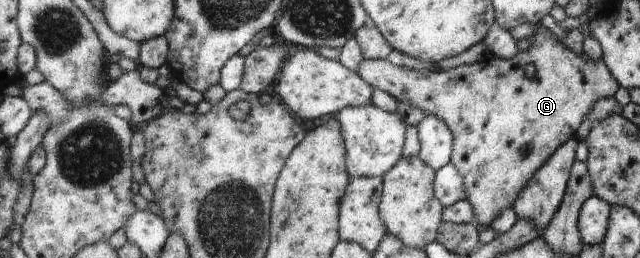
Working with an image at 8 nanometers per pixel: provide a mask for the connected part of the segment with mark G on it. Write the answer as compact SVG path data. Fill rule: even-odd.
M540 24L536 32L531 36L532 42L530 42L530 48L525 51L518 51L518 54L514 58L490 58L490 60L480 59L471 65L458 65L450 70L436 70L431 72L428 69L421 71L405 69L402 67L395 67L388 59L364 59L361 62L361 66L358 66L357 73L361 75L370 86L375 89L382 89L384 92L388 92L395 99L400 102L406 102L406 104L412 104L420 110L430 113L442 119L449 130L453 133L453 154L451 163L456 167L456 170L460 172L462 180L464 180L464 190L466 190L465 200L472 204L472 210L474 210L474 224L480 229L488 228L496 220L498 216L505 209L508 209L513 205L513 202L520 196L522 190L529 181L536 176L536 172L565 144L566 140L570 140L574 136L574 130L568 122L582 122L586 118L586 114L592 110L594 102L600 100L600 96L612 96L618 88L616 79L612 76L612 71L606 66L606 63L602 60L592 60L586 54L576 54L572 50L568 50L565 46L560 44L559 40L554 40L555 36L552 36L552 32L548 32L548 28ZM532 65L535 68L534 76L530 78L526 74L525 66Z

